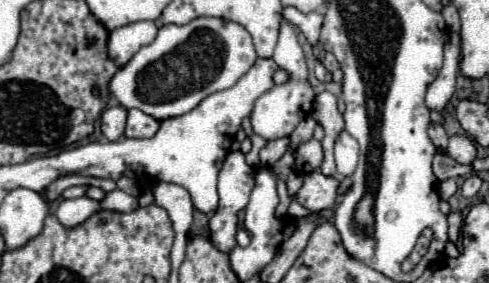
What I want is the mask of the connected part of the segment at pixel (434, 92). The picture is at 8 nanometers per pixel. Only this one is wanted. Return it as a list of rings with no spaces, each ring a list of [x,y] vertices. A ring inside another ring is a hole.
[[[451,33],[449,41],[445,43],[445,61],[443,61],[441,75],[437,75],[437,79],[429,85],[429,91],[425,97],[425,105],[429,109],[441,111],[455,93],[455,79],[457,79],[459,61],[461,61],[459,45],[461,45],[459,33]]]

